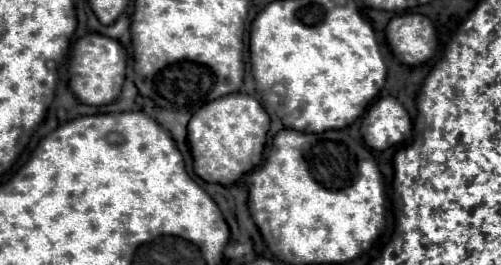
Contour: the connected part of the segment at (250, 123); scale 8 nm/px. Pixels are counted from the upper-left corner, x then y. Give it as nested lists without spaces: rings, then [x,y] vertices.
[[[227,94],[199,108],[187,126],[195,174],[205,182],[229,186],[261,164],[269,130],[269,114],[249,94]]]

